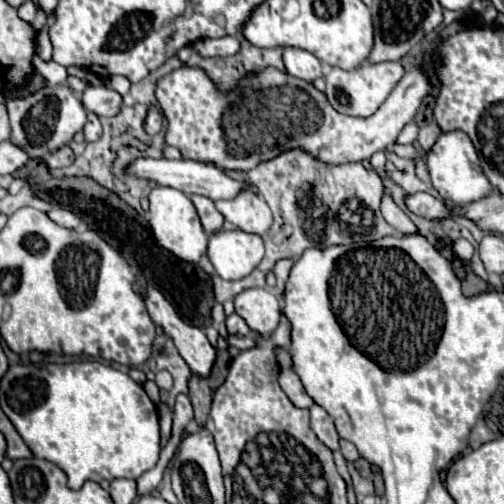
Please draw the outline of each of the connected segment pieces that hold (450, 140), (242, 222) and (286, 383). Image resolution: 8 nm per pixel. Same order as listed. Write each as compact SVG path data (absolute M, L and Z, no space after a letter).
M461 130L441 132L433 148L427 152L427 170L431 176L433 188L441 194L441 198L447 198L459 204L471 204L481 198L487 198L493 192L493 186L479 164L479 156L475 152L471 138Z
M245 188L233 200L221 200L215 204L217 210L225 216L225 220L235 224L235 228L239 230L261 234L261 236L269 230L271 210L267 202Z
M281 370L279 384L281 384L283 392L287 394L287 398L293 402L293 406L297 406L297 408L311 408L313 406L313 400L305 394L303 384L293 370Z

